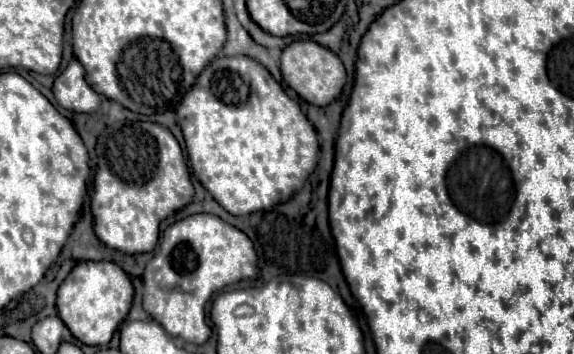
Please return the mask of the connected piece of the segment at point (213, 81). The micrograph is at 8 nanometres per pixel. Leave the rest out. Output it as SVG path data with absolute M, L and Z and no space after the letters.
M218 57L214 59L198 77L198 81L194 83L194 89L190 89L190 93L186 93L186 97L182 99L180 107L178 107L178 125L182 129L184 141L186 141L186 151L188 151L188 161L190 167L194 171L194 175L198 177L198 181L202 183L202 187L230 213L230 215L246 215L250 211L260 211L260 209L270 209L272 205L284 203L288 201L306 181L306 177L314 171L316 161L318 161L318 139L316 139L316 131L310 125L310 121L304 117L304 113L300 111L298 101L294 101L280 83L276 83L272 79L272 75L254 59L250 57Z

